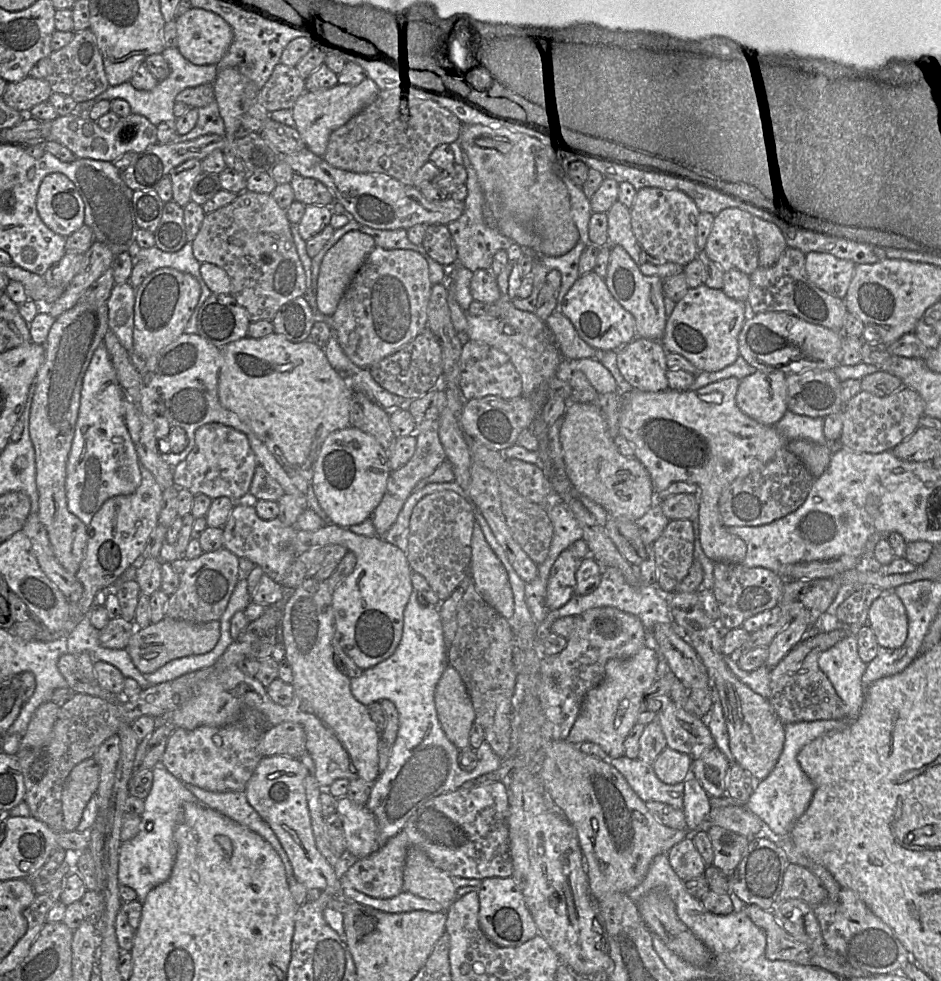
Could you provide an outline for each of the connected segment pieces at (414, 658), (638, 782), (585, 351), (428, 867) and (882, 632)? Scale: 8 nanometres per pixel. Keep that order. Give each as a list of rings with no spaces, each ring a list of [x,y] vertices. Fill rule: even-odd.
[[[413,588],[404,611],[402,638],[393,655],[364,670],[361,676],[351,679],[351,693],[361,704],[368,706],[389,700],[399,714],[399,730],[391,748],[388,765],[373,783],[366,803],[366,807],[376,818],[381,845],[397,835],[426,801],[455,791],[466,782],[496,770],[502,760],[484,741],[476,749],[478,762],[475,769],[466,772],[460,768],[459,749],[447,739],[435,707],[435,689],[448,665],[439,608],[421,605],[418,592]]]
[[[626,756],[608,758],[643,802],[657,801],[683,809],[684,782],[665,784],[655,774],[652,764]]]
[[[556,308],[545,322],[553,335],[563,359],[596,358],[601,361],[605,351],[608,351],[596,349],[586,343],[560,308]]]
[[[420,849],[407,851],[404,867],[404,891],[421,898],[434,900],[447,911],[457,899],[457,889],[452,877],[437,868]]]
[[[894,589],[883,590],[868,611],[867,624],[879,646],[898,648],[907,638],[908,618],[905,607]]]

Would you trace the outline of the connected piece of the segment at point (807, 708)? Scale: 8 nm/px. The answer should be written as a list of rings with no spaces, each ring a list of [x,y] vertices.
[[[842,626],[829,632],[805,637],[771,668],[771,693],[767,700],[784,725],[802,721],[838,720],[845,716],[845,705],[827,676],[819,668],[818,657],[848,634],[849,628]]]

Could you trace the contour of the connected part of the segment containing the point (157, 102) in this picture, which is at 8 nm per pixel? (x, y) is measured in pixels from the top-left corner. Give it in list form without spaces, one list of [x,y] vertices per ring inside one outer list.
[[[177,47],[166,48],[162,52],[162,55],[169,65],[170,73],[166,79],[159,81],[152,90],[137,90],[131,85],[130,81],[117,86],[109,86],[107,90],[94,99],[78,103],[71,114],[79,115],[80,112],[90,112],[91,108],[101,100],[107,99],[112,101],[113,99],[121,98],[129,103],[132,113],[146,117],[156,126],[158,126],[161,122],[166,122],[170,128],[176,129],[176,117],[174,115],[176,96],[185,88],[213,83],[218,74],[218,69],[215,64],[195,65],[191,63],[181,55]]]

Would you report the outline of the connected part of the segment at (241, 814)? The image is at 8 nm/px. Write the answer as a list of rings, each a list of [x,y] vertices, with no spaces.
[[[194,785],[185,786],[202,805],[224,814],[265,839],[280,856],[285,866],[288,882],[294,877],[293,867],[285,850],[270,826],[249,804],[245,791],[211,792]]]

